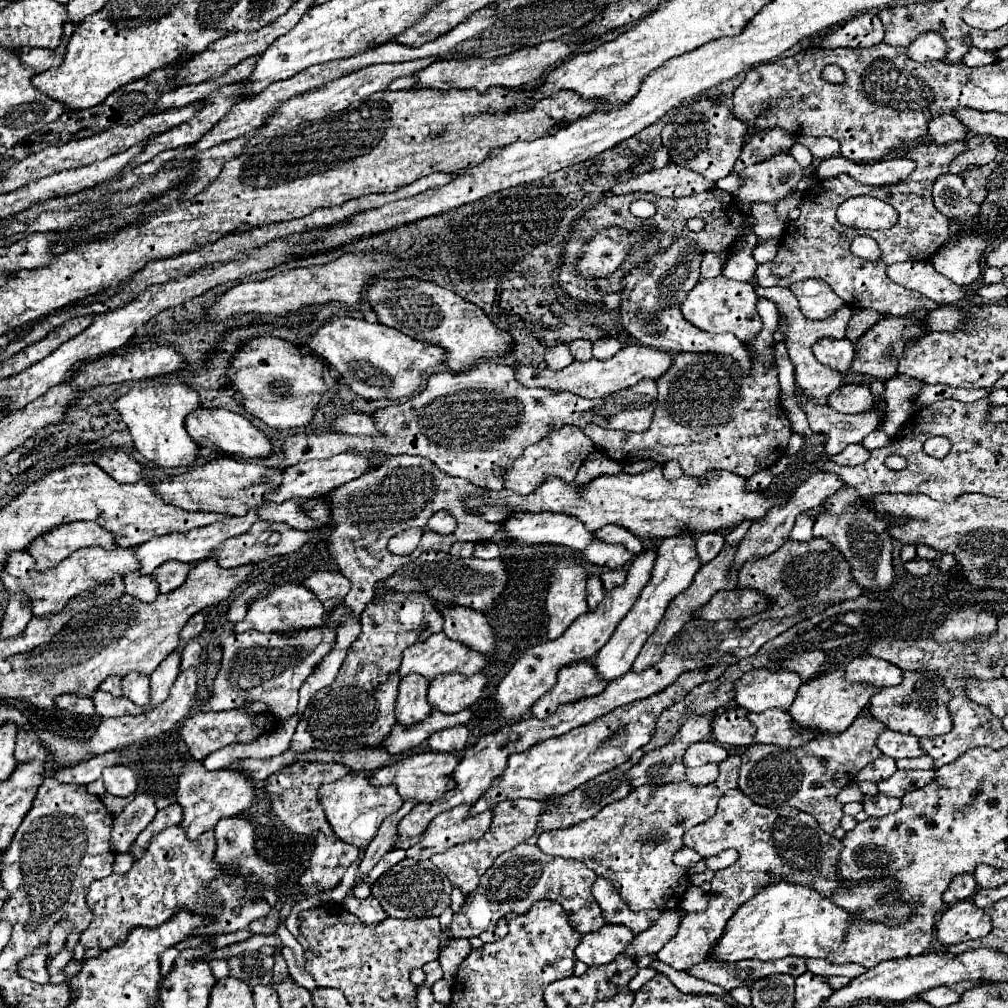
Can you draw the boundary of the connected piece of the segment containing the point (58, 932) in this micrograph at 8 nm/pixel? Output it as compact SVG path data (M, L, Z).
M62 922L52 930L52 946L48 946L48 958L52 958L54 952L60 952L64 948L64 942L70 932L72 932L72 924L68 922Z

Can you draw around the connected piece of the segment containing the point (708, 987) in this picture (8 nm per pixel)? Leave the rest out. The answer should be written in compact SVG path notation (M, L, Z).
M655 959L650 965L651 968L662 972L668 976L669 980L685 994L709 994L721 996L726 993L722 987L697 979L685 971L677 971L671 966Z

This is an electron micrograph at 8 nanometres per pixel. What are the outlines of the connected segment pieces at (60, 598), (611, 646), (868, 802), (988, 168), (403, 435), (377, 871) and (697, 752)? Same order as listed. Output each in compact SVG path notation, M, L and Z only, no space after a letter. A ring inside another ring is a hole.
M86 548L76 550L70 558L66 558L60 566L46 572L34 570L34 558L24 550L22 554L10 554L10 566L6 574L2 574L2 584L10 596L14 594L28 594L30 596L30 608L34 618L46 618L50 614L58 614L66 608L66 604L84 594L86 590L94 588L96 584L108 582L114 574L126 574L138 570L138 560L134 558L130 548L116 548L112 552L106 552L102 548Z
M680 534L678 538L662 540L656 554L658 556L656 556L656 562L654 562L652 576L650 576L648 584L642 588L642 592L640 592L638 600L634 602L634 606L630 608L630 612L620 620L612 638L602 646L602 650L594 658L594 666L596 666L598 678L602 682L612 682L612 680L620 678L622 674L626 674L632 668L640 648L644 646L646 638L656 630L658 622L662 620L662 614L664 614L666 606L670 604L670 600L674 596L678 596L682 590L686 590L686 586L690 586L694 574L702 566L700 560L698 560L698 554L694 550L694 538L690 534Z
M884 794L866 796L866 800L864 800L864 812L868 816L886 816L890 812L896 812L898 808L900 808L900 800L888 798Z
M996 160L986 164L986 166L978 166L978 168L972 166L960 174L964 180L964 186L970 192L972 202L980 204L986 198L986 182L988 182L988 174L994 170L994 166L996 166Z
M482 362L464 374L432 374L426 388L418 396L402 404L376 410L374 420L378 430L384 434L382 438L350 436L338 432L296 434L286 438L286 442L282 444L282 450L286 454L284 468L314 458L330 458L348 450L374 450L388 456L414 454L430 458L446 474L460 476L474 486L502 490L504 474L496 470L508 470L522 456L526 446L540 442L542 438L546 438L546 434L560 430L562 426L586 426L590 422L602 428L644 432L650 428L656 406L658 400L654 380L642 380L634 388L622 390L612 396L586 400L574 396L572 392L522 386L516 380L516 370L512 366Z
M402 848L386 852L386 854L380 858L380 862L372 868L372 872L368 874L368 884L374 884L386 870L390 870L392 866L396 866L396 864L398 864L400 860L404 860L404 858L406 858L406 852L404 852Z
M706 740L696 742L694 746L690 746L690 750L686 750L686 766L702 766L708 762L720 764L726 758L728 758L726 748L714 742L706 742Z

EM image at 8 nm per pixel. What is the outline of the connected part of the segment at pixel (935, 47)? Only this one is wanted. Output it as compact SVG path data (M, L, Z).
M924 32L908 46L908 54L916 62L926 62L926 60L944 62L946 60L946 40L938 32Z

